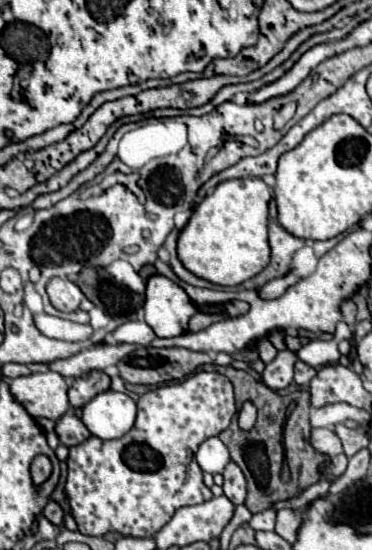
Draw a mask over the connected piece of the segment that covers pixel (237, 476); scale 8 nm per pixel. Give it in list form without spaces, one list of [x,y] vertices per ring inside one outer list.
[[[230,462],[230,464],[224,468],[222,476],[224,476],[224,486],[222,486],[222,488],[224,488],[224,494],[226,494],[236,506],[244,504],[244,500],[246,500],[246,478],[244,478],[240,466],[238,466],[236,462]]]

